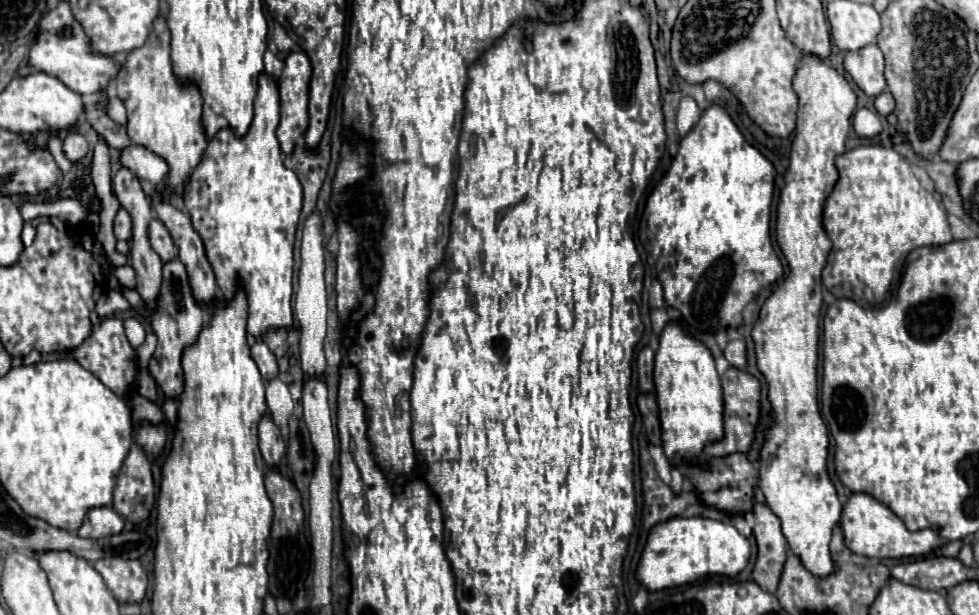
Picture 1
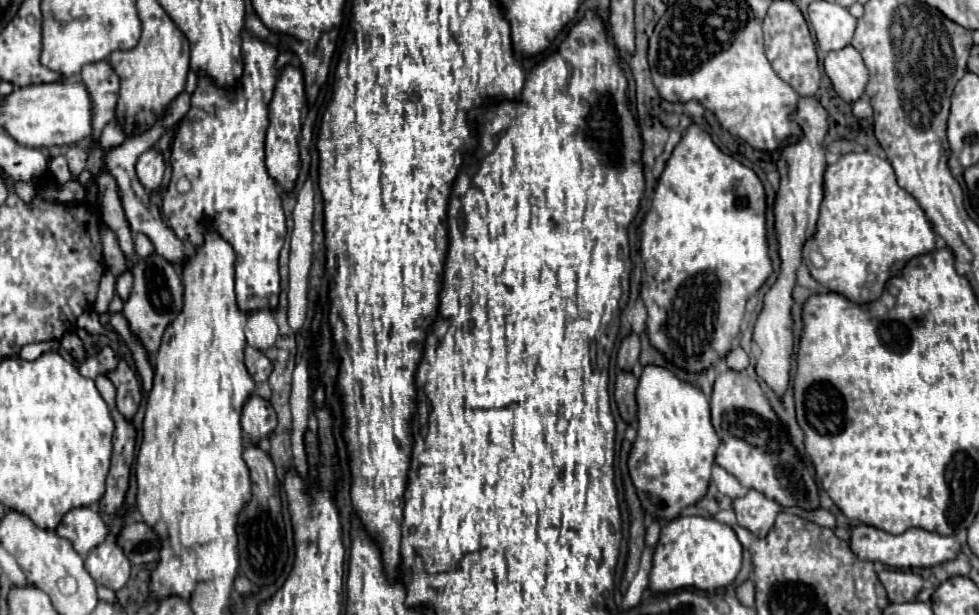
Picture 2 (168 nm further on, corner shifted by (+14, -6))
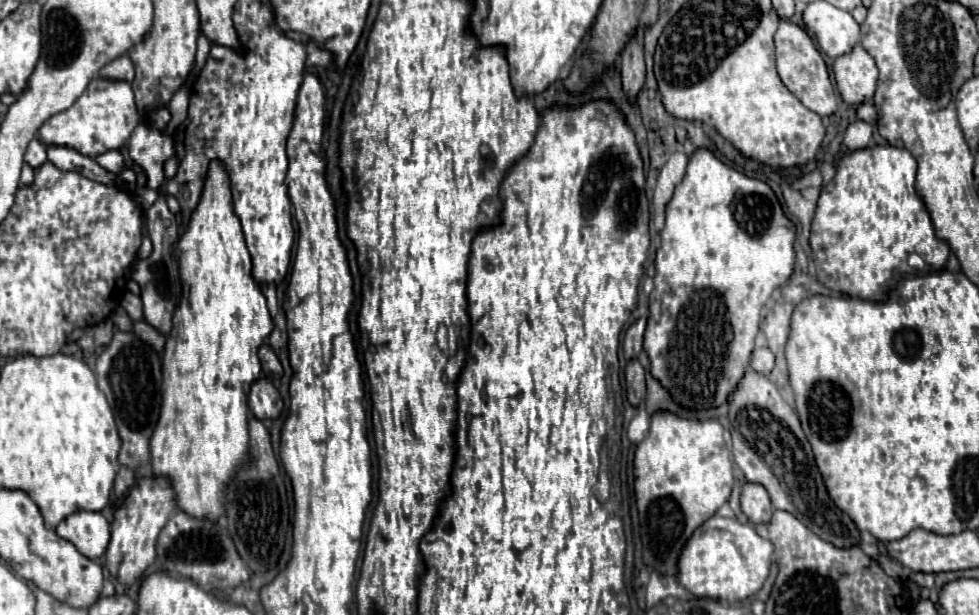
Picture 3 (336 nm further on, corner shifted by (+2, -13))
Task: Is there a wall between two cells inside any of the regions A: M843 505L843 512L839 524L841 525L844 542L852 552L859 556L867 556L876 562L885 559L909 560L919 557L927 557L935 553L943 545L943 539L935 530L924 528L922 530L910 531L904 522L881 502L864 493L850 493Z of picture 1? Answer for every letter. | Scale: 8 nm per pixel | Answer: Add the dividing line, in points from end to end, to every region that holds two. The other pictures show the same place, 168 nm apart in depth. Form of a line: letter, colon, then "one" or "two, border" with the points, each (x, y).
A: one

